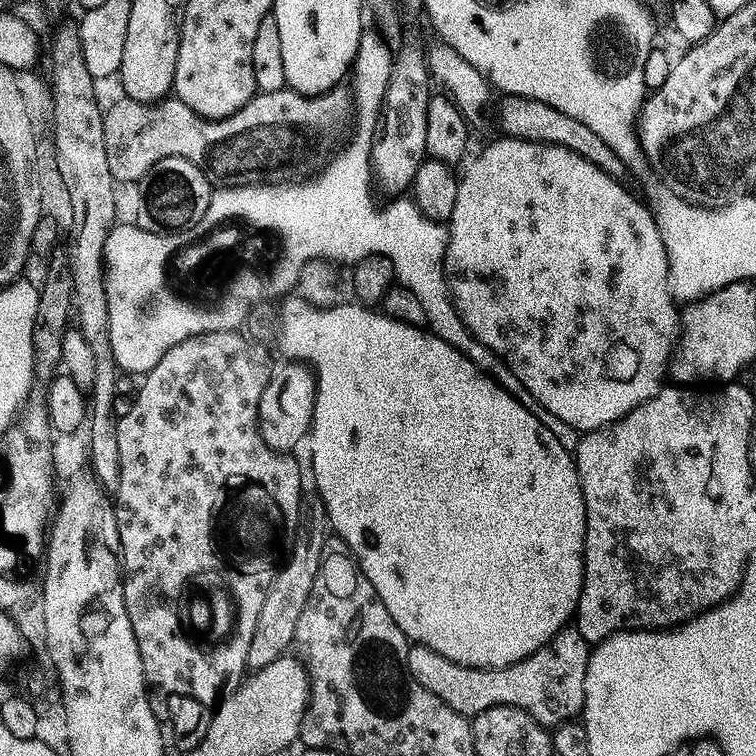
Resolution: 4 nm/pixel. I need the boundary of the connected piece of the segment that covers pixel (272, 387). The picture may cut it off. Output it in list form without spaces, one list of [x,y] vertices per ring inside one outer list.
[[[285,361],[277,371],[269,375],[259,399],[259,432],[263,441],[278,452],[290,452],[311,431],[316,377],[313,369],[300,361]]]

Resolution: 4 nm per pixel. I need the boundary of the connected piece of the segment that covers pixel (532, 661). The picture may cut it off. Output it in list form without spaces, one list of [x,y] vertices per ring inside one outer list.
[[[565,626],[560,629],[560,633],[550,642],[546,642],[534,654],[514,662],[510,666],[501,668],[471,668],[450,662],[450,658],[442,658],[434,650],[430,650],[421,644],[412,644],[408,650],[406,666],[408,672],[418,682],[418,686],[426,686],[430,694],[442,698],[450,710],[458,710],[458,714],[466,717],[474,717],[482,714],[482,710],[490,710],[490,706],[514,706],[526,710],[537,722],[543,724],[545,728],[551,730],[557,724],[571,721],[579,717],[584,711],[584,683],[586,682],[586,670],[588,669],[588,657],[590,655],[590,646],[582,638],[582,634],[576,632],[575,627]]]

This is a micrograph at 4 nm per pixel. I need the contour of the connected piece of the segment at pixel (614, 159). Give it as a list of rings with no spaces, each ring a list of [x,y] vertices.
[[[504,96],[500,104],[500,124],[507,137],[513,140],[529,140],[539,144],[557,144],[566,150],[574,150],[586,162],[594,162],[606,174],[617,178],[625,175],[624,163],[594,134],[594,130],[589,130],[583,122],[578,122],[578,118],[570,118],[570,114],[562,114],[562,110],[554,110],[554,106],[546,106],[546,102],[538,102],[534,98],[522,98],[521,96]]]

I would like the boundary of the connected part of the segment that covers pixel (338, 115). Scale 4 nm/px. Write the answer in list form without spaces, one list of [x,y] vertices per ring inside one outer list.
[[[287,86],[273,92],[257,91],[252,100],[242,106],[242,110],[221,120],[208,120],[202,114],[194,114],[190,106],[175,98],[165,98],[151,104],[143,104],[125,95],[119,99],[109,108],[107,105],[103,114],[106,163],[110,166],[113,179],[122,183],[143,180],[154,162],[175,156],[186,158],[186,162],[194,162],[198,170],[205,172],[209,180],[220,186],[296,182],[311,177],[328,163],[333,153],[341,147],[354,120],[354,101],[351,87],[348,86],[337,86],[317,96],[303,96]]]

